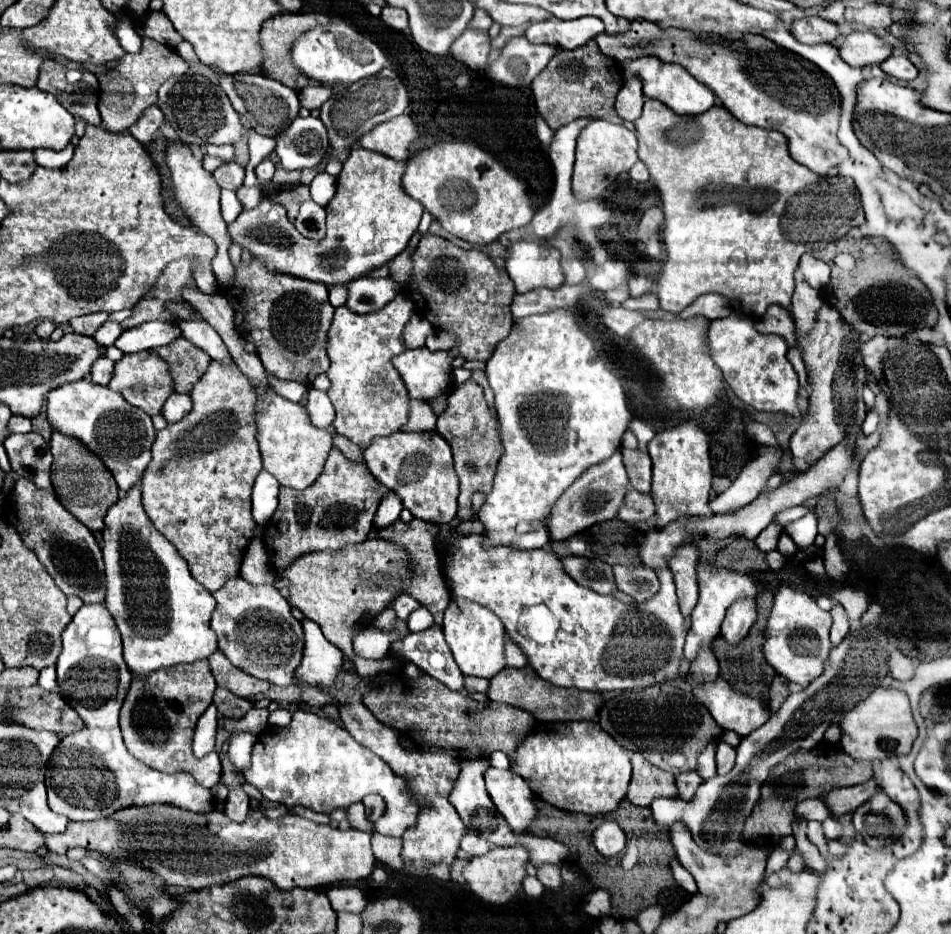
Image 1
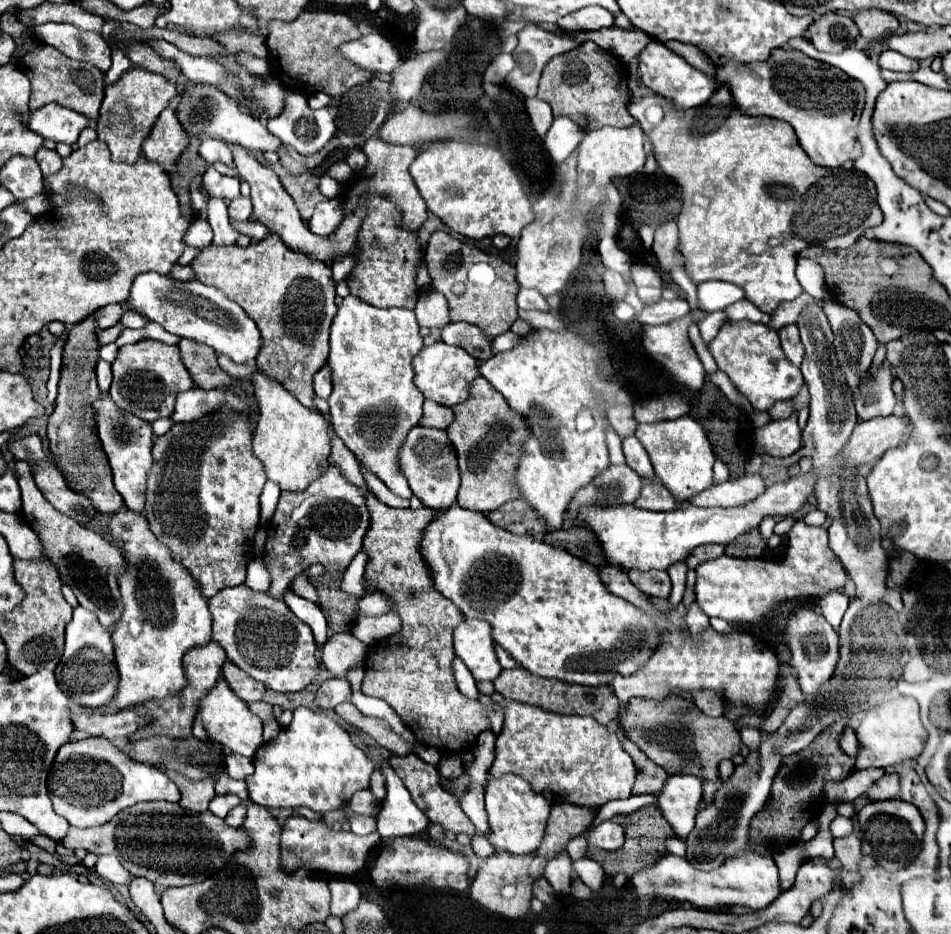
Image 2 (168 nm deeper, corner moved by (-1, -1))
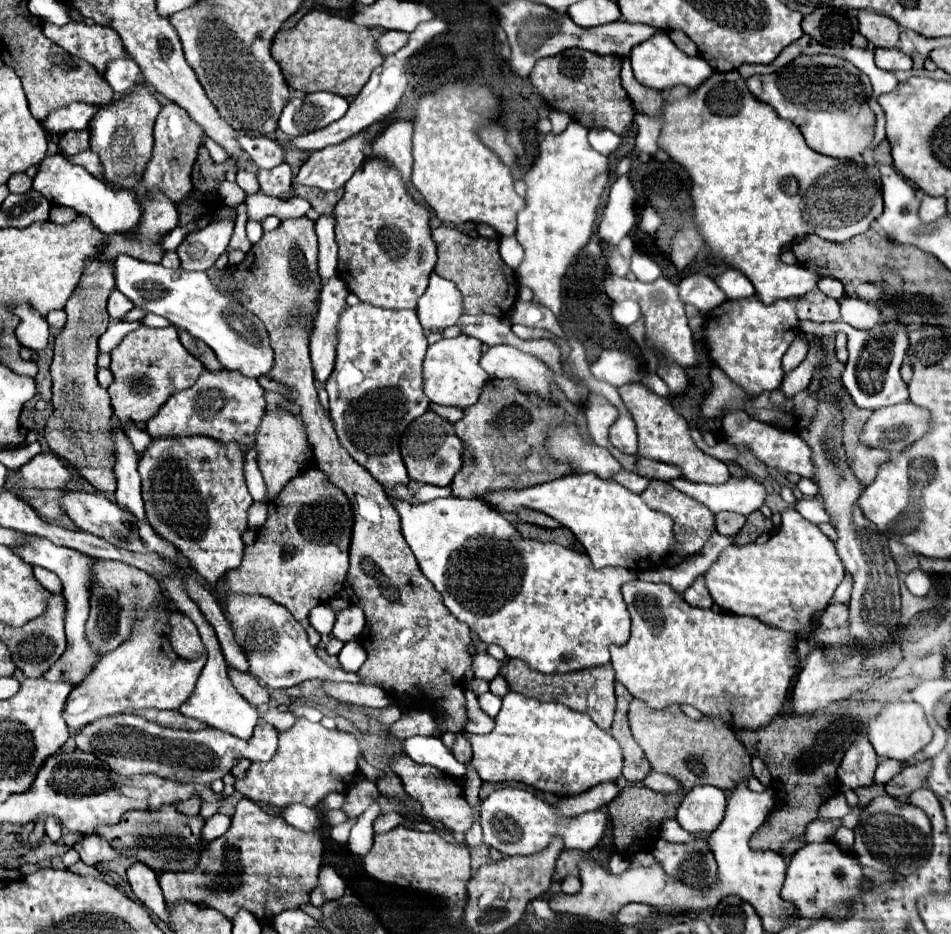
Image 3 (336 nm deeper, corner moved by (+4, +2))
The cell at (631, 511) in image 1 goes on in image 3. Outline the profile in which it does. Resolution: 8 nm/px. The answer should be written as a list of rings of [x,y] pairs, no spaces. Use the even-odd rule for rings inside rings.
[[[650,482],[648,488],[640,494],[644,498],[644,502],[652,508],[658,510],[662,514],[668,514],[676,520],[676,532],[684,532],[684,536],[680,536],[680,548],[676,548],[674,554],[682,554],[682,556],[692,556],[696,552],[702,550],[704,542],[708,540],[708,536],[716,530],[714,526],[714,514],[704,508],[702,504],[696,504],[696,500],[692,500],[690,496],[684,496],[682,492],[676,492],[676,488],[672,488],[668,482]]]

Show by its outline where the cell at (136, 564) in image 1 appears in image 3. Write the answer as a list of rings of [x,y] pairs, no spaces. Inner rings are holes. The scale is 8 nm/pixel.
[[[170,604],[166,610],[152,606],[142,620],[136,620],[130,638],[124,640],[116,650],[106,652],[90,672],[88,680],[72,688],[64,710],[64,720],[72,730],[78,730],[104,716],[116,716],[138,708],[180,708],[180,704],[192,694],[204,662],[186,662],[172,650],[170,616]]]

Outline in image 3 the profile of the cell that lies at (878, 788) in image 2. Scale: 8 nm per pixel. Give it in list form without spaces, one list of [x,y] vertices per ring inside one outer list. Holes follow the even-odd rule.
[[[930,760],[920,762],[916,766],[908,766],[904,768],[898,776],[894,776],[888,784],[886,784],[886,792],[894,798],[906,798],[910,792],[914,792],[916,788],[920,788],[924,784],[924,778],[928,774],[930,768]]]

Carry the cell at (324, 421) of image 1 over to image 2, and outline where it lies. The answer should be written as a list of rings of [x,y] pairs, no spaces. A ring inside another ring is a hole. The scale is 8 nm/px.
[[[327,363],[315,373],[313,383],[315,383],[315,395],[317,397],[327,399],[331,395],[331,371],[329,371],[329,365]]]

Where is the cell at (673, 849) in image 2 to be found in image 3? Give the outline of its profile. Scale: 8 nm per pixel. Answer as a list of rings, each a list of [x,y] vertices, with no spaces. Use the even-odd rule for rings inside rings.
[[[696,786],[684,796],[676,820],[686,832],[714,832],[724,818],[724,810],[726,796],[722,790],[714,786]]]

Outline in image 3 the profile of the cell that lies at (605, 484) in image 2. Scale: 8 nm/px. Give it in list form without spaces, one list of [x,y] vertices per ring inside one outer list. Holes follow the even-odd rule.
[[[620,470],[620,472],[616,472],[616,474],[612,476],[612,480],[618,482],[618,484],[622,484],[624,488],[628,488],[630,492],[636,492],[636,494],[640,494],[640,492],[648,486],[648,480],[644,480],[642,476],[636,476],[636,474],[630,472],[630,470]]]

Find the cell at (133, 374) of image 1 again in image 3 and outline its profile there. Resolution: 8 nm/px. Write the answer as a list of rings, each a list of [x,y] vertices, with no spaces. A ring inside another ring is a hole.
[[[140,326],[138,330],[124,336],[124,340],[110,352],[112,364],[110,372],[114,374],[114,382],[108,388],[112,398],[112,410],[118,420],[130,420],[136,424],[146,424],[150,418],[158,414],[164,402],[186,388],[190,388],[198,376],[204,372],[200,360],[192,358],[184,350],[178,340],[178,330],[168,328],[146,328]]]

